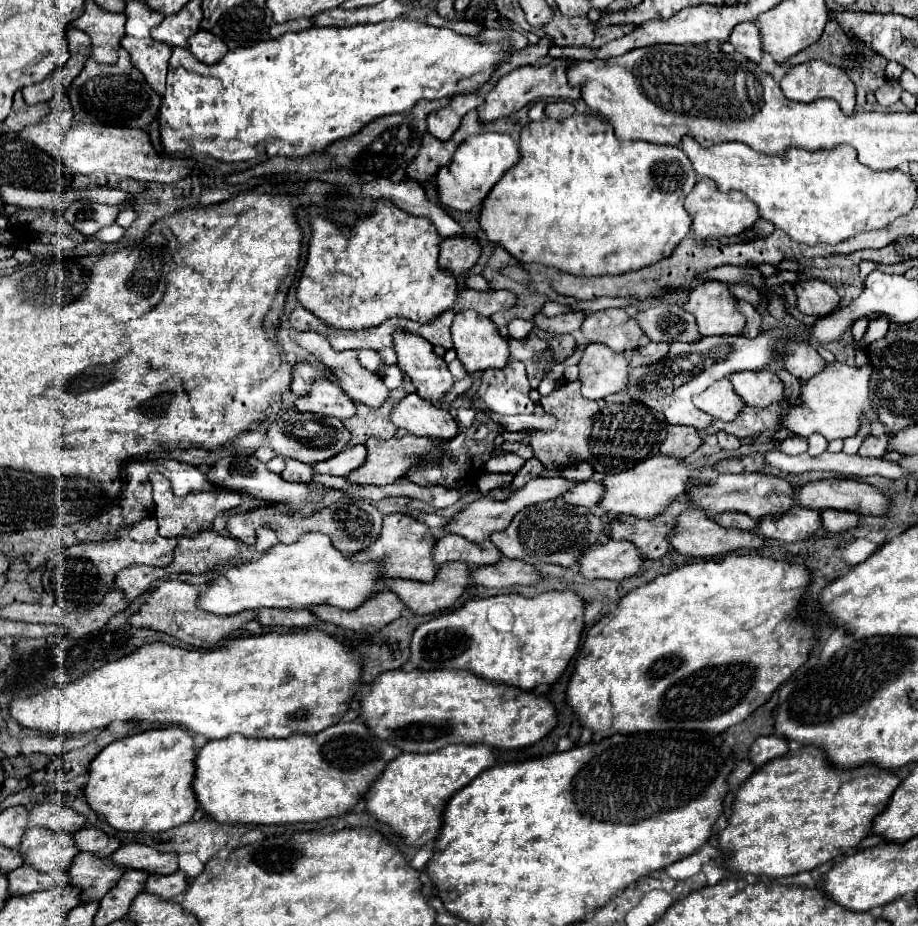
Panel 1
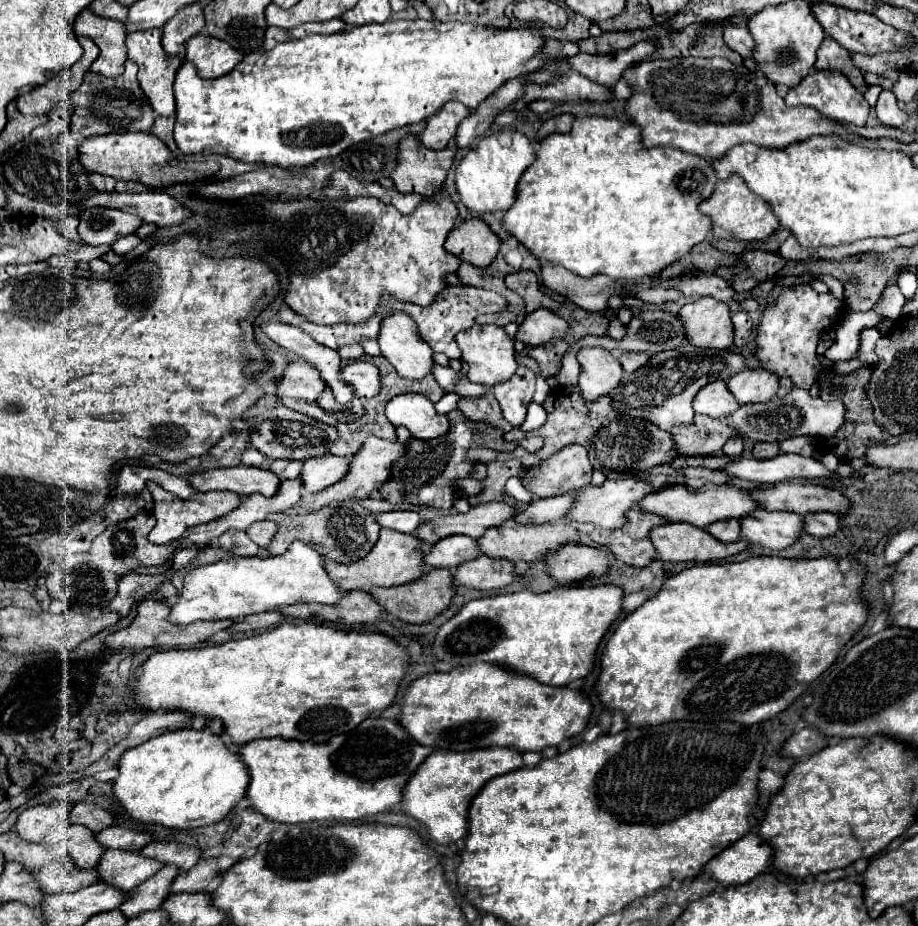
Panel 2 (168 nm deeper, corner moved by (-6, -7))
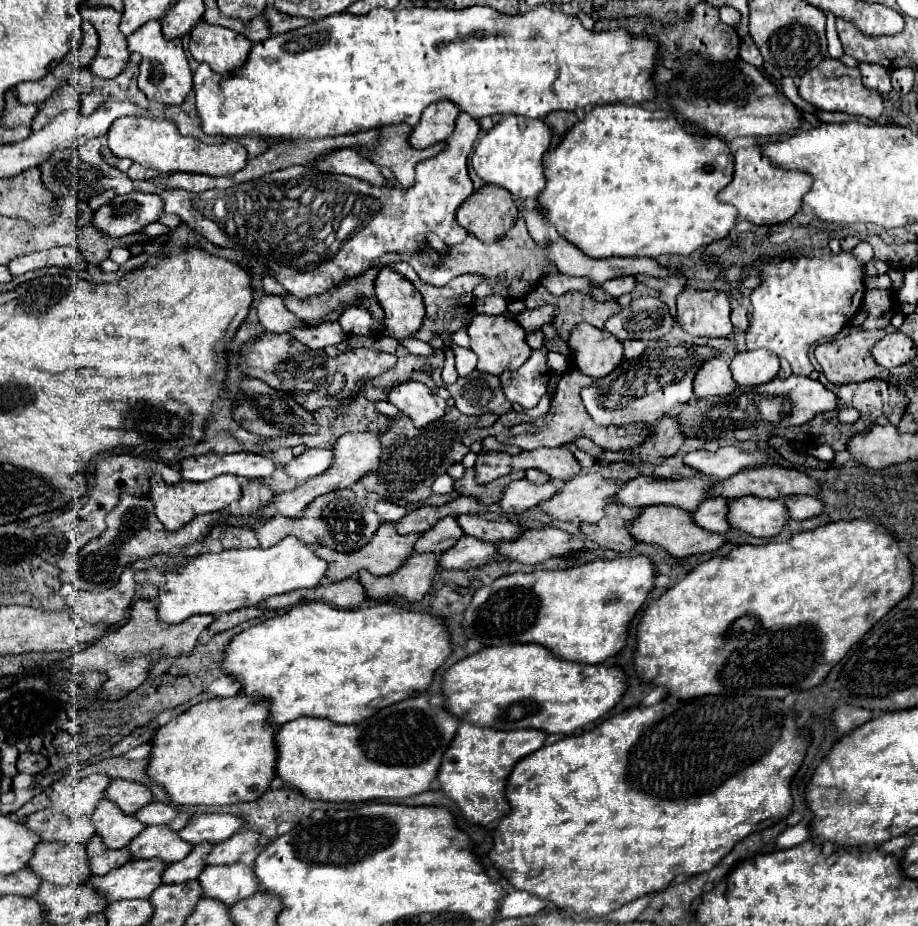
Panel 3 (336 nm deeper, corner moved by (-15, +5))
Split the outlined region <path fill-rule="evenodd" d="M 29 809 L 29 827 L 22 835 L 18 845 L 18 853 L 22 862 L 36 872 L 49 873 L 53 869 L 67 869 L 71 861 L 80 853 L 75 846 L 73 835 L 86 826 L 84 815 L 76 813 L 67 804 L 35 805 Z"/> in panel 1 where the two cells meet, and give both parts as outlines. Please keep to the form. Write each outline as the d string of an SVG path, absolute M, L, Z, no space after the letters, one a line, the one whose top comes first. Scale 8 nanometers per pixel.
M67 804L35 805L29 809L29 827L41 827L50 832L73 836L86 826L84 815L76 813Z
M33 827L25 830L22 835L18 853L29 868L49 873L53 869L67 869L80 851L75 846L73 836Z

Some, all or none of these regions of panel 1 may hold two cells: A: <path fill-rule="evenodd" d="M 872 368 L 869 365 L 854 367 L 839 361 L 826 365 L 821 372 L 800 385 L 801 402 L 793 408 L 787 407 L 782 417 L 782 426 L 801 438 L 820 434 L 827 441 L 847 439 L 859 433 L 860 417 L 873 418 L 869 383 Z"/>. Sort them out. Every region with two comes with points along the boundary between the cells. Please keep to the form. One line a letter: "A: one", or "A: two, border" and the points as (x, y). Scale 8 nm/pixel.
A: one

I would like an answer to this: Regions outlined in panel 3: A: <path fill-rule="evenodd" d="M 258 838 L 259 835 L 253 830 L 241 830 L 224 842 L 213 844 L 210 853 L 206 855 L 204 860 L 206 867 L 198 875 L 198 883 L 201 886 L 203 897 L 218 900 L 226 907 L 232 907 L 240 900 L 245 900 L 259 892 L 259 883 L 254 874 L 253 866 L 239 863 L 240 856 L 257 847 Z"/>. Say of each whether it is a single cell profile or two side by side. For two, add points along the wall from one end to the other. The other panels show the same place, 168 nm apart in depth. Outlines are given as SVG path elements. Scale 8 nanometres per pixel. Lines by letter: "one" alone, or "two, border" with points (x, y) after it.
A: two, border (238, 863), (222, 865), (206, 866)

